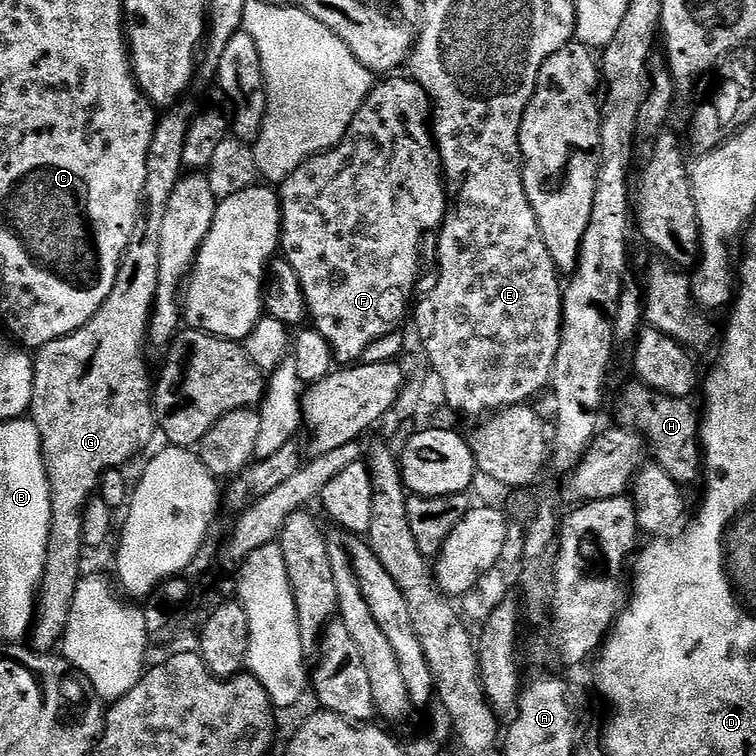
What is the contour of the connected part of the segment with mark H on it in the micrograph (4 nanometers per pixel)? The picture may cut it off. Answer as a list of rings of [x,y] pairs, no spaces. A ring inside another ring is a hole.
[[[634,380],[622,392],[616,408],[615,423],[619,427],[639,432],[656,450],[655,463],[675,480],[676,484],[687,486],[701,479],[703,467],[702,449],[699,443],[699,415],[690,406],[689,399],[664,395],[654,391],[641,381]]]

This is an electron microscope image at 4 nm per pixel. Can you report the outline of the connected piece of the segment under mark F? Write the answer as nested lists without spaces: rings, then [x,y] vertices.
[[[384,78],[384,80],[373,87],[370,95],[364,99],[363,106],[358,110],[358,114],[354,114],[354,118],[350,122],[350,126],[346,130],[344,139],[339,144],[335,144],[332,148],[326,152],[319,152],[316,156],[312,156],[306,162],[302,162],[302,166],[298,166],[298,170],[294,170],[288,175],[284,181],[279,185],[278,195],[280,198],[280,246],[279,251],[282,253],[283,259],[290,262],[290,266],[294,266],[294,270],[298,274],[298,278],[302,282],[302,290],[304,291],[304,297],[308,303],[308,316],[310,317],[311,327],[318,330],[318,334],[322,334],[322,338],[326,338],[326,342],[330,342],[330,350],[336,356],[336,363],[340,366],[351,366],[361,359],[360,356],[368,347],[371,346],[375,340],[380,340],[383,336],[388,336],[392,331],[394,333],[404,324],[406,317],[410,312],[410,304],[408,308],[408,299],[412,296],[412,291],[416,288],[416,279],[420,276],[420,243],[424,240],[424,235],[427,232],[435,233],[439,229],[440,225],[444,222],[444,216],[448,213],[450,207],[450,197],[448,189],[446,187],[446,181],[444,178],[443,171],[440,166],[440,152],[436,148],[436,141],[432,138],[432,129],[430,127],[430,101],[428,95],[422,90],[422,86],[416,83],[411,78],[405,78],[405,80],[392,80],[396,78]]]

